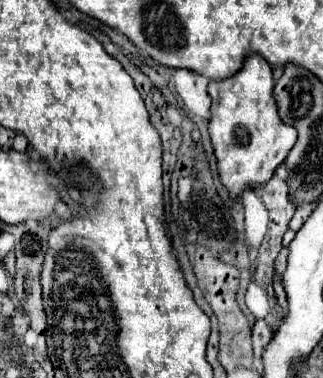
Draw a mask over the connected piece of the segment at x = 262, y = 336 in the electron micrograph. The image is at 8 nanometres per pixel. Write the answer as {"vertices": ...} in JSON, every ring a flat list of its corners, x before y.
{"vertices":[[257,320,255,326,253,326,253,336,251,336,253,338,253,350,255,350,255,358,257,360,261,360,261,354,265,350,265,346,269,344,271,336,273,336,273,332,269,330,267,322,265,320]]}

